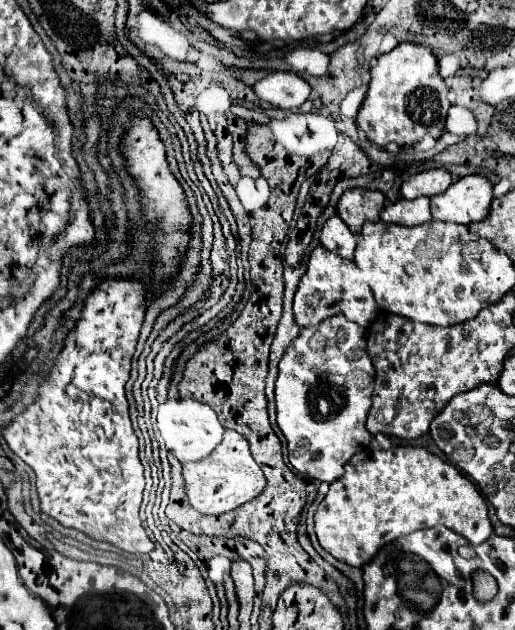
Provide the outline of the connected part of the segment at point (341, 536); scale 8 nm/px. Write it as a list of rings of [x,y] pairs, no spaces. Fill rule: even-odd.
[[[392,447],[378,451],[366,449],[360,451],[352,461],[348,461],[344,469],[346,473],[342,475],[342,479],[330,485],[326,499],[314,513],[318,541],[338,561],[344,561],[352,567],[364,567],[376,557],[376,553],[384,545],[392,543],[400,535],[410,535],[418,529],[428,529],[434,525],[444,525],[452,529],[454,533],[466,537],[474,547],[494,535],[488,517],[488,505],[480,495],[478,487],[454,465],[432,455],[428,449],[422,447]]]

